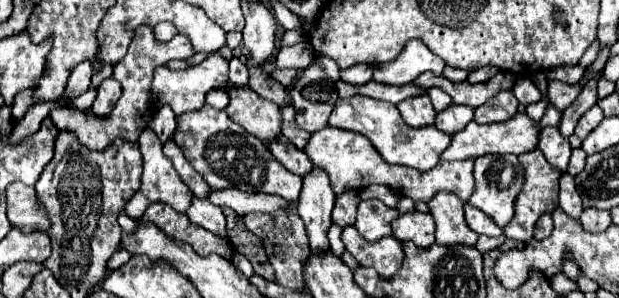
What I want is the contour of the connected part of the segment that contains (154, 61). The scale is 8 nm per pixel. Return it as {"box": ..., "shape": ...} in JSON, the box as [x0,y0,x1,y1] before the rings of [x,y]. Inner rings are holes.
{"box":[49,25,193,151],"shape":[[[139,25],[135,29],[135,37],[127,49],[127,55],[119,63],[113,65],[113,79],[119,81],[123,87],[123,95],[119,97],[113,111],[105,117],[97,117],[97,115],[91,115],[87,111],[63,107],[63,109],[51,111],[49,117],[57,129],[73,133],[79,139],[79,143],[91,151],[105,151],[115,139],[137,141],[141,131],[149,125],[149,121],[153,119],[153,113],[155,113],[155,103],[151,101],[153,99],[153,95],[151,95],[153,71],[171,59],[187,59],[191,55],[193,55],[193,49],[191,49],[191,43],[185,35],[175,35],[171,41],[159,43],[155,39],[153,27]]]}

